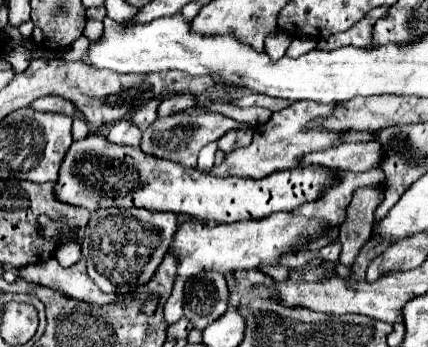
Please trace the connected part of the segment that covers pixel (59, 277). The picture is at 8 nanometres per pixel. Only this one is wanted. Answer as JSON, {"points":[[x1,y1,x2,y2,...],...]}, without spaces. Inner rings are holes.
{"points":[[56,258,42,264,32,264,18,270,18,276,26,282,36,282,40,286,58,290,64,296,86,300,90,304,110,304,114,296,104,294,86,274,84,260,72,268,62,268]]}

